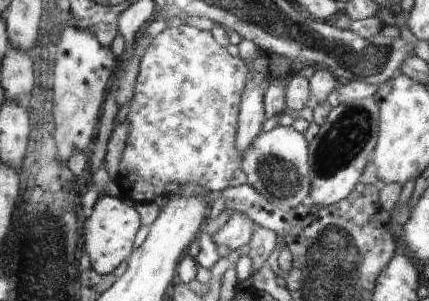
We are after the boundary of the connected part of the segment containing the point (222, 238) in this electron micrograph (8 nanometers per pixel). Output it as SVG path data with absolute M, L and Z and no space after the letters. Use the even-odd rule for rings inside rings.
M234 212L229 221L225 222L213 235L216 245L226 245L229 253L241 245L249 243L254 222L244 214Z

